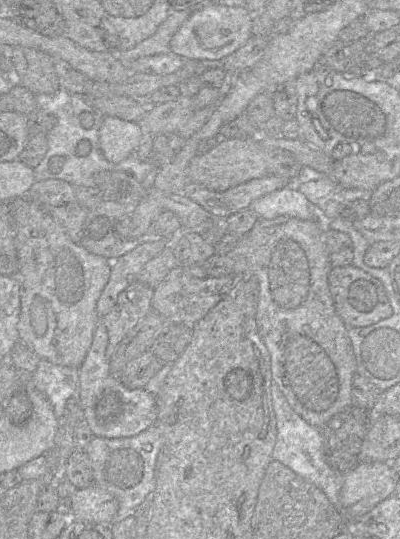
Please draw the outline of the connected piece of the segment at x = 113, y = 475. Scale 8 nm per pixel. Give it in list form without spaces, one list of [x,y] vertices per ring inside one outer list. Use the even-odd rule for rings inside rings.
[[[153,424],[132,437],[105,438],[92,437],[84,449],[88,455],[95,485],[113,494],[119,508],[116,520],[123,520],[134,514],[136,508],[150,498],[155,489],[155,467],[158,454],[164,444],[161,429]]]

